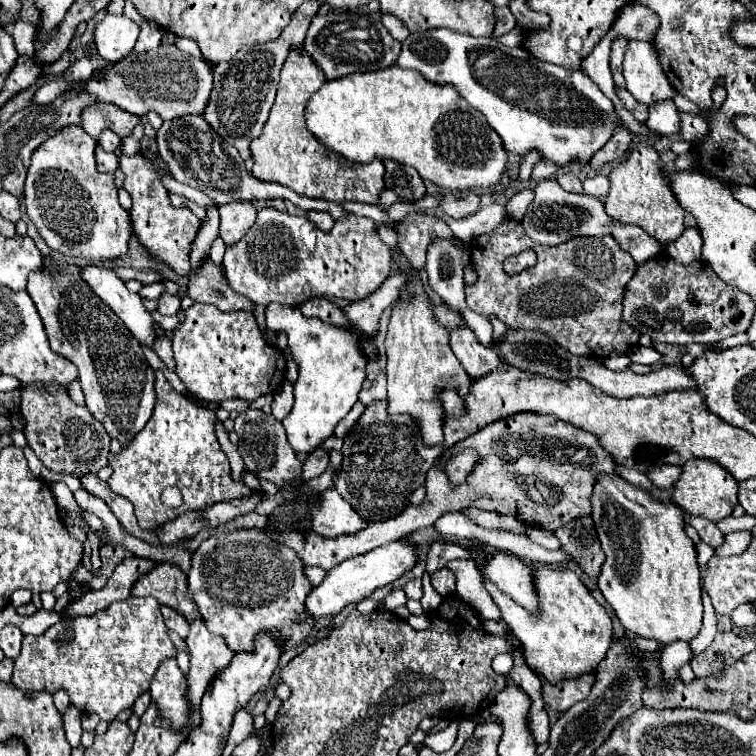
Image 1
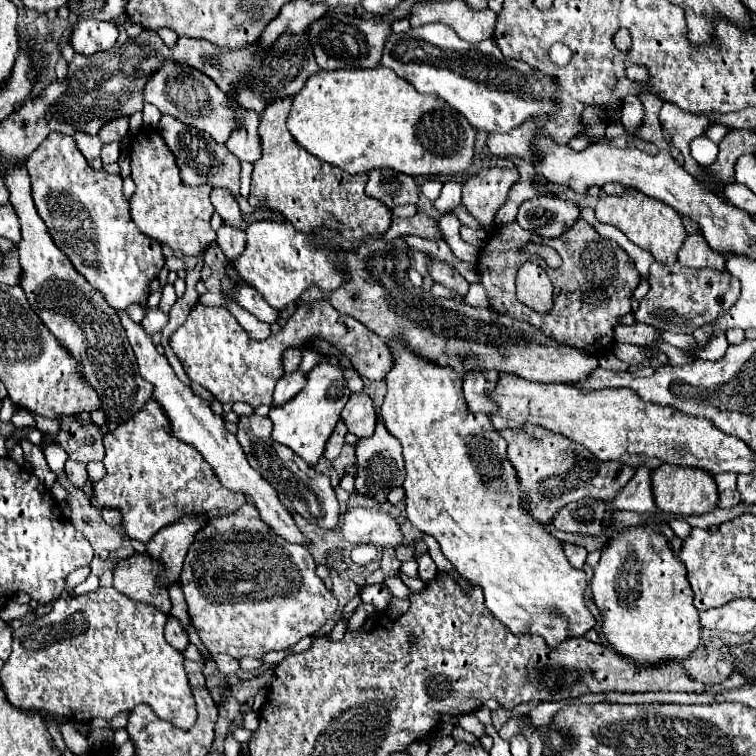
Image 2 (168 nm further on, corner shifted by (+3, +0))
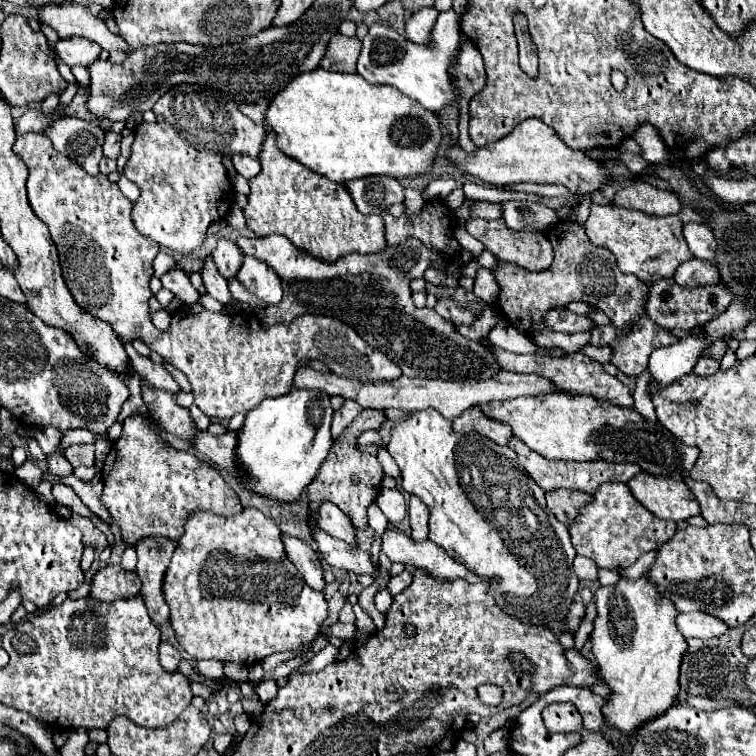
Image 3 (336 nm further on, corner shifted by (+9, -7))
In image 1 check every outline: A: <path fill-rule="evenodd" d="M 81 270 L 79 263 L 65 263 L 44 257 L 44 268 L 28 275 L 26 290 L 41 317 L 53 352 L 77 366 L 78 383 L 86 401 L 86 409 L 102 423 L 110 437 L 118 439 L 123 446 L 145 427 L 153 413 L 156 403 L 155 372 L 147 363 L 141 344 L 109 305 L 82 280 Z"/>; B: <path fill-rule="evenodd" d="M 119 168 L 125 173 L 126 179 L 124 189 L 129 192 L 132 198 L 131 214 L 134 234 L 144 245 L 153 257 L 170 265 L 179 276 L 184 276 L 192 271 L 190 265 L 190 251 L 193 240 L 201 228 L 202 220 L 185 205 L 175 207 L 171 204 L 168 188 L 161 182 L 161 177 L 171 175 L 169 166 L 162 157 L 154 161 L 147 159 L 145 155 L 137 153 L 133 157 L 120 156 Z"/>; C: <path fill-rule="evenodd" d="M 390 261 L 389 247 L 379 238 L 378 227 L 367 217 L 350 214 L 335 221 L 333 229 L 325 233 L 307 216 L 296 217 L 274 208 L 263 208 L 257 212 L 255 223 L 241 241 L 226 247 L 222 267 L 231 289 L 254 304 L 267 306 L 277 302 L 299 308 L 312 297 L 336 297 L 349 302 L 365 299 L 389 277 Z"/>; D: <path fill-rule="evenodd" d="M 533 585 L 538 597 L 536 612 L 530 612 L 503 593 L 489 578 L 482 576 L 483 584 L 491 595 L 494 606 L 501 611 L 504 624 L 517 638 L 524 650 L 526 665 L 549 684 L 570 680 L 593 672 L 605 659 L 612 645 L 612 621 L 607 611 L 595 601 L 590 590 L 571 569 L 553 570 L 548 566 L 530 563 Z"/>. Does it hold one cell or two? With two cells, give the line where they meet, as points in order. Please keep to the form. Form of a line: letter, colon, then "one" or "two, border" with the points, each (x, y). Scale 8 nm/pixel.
A: one
B: one
C: one
D: one

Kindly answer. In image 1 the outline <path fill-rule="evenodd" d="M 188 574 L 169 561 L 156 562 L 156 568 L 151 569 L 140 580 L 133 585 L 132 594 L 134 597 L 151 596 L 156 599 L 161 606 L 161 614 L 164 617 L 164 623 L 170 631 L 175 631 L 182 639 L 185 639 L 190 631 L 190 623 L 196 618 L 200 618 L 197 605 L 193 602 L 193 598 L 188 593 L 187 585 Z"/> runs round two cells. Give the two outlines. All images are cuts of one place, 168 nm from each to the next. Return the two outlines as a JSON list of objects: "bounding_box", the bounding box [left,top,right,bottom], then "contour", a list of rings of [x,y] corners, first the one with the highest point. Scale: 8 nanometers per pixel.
[{"bounding_box":[133,561,200,622],"contour":[[[169,561],[156,562],[156,568],[151,569],[133,585],[134,597],[151,596],[160,605],[166,605],[181,613],[187,622],[200,618],[197,605],[188,593],[188,574]]]},{"bounding_box":[160,605,190,639],"contour":[[[162,605],[160,609],[166,627],[170,631],[175,631],[182,639],[185,639],[190,631],[190,623],[185,620],[185,617],[181,616],[181,613],[171,609],[171,607]]]}]

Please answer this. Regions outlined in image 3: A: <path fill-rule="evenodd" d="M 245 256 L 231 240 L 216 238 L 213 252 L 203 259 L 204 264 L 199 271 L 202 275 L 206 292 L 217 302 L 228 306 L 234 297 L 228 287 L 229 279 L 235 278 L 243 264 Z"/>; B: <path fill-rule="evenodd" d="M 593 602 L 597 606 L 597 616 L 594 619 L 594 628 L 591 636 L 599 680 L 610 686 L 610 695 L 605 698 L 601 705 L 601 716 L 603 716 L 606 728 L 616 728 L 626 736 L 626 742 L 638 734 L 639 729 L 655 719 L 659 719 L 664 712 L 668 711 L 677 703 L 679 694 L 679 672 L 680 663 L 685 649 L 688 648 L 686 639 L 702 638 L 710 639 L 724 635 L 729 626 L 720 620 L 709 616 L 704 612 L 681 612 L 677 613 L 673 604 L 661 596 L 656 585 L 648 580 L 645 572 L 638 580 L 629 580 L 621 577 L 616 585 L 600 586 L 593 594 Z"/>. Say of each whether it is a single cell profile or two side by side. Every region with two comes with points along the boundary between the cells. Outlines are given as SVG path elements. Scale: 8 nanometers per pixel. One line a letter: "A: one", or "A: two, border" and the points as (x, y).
A: two, border (210, 253), (217, 271), (227, 281)
B: two, border (677, 613), (675, 615), (676, 630), (685, 639)

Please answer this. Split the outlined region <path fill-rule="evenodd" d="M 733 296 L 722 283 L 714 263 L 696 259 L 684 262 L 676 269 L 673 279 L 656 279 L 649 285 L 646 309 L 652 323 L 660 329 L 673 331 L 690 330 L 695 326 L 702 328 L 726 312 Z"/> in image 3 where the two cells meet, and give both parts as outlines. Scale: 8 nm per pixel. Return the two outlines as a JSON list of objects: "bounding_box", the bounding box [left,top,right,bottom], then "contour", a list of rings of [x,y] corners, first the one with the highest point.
[{"bounding_box":[673,257,720,290],"contour":[[[696,257],[680,265],[673,279],[677,286],[688,287],[689,290],[720,283],[720,275],[714,263]]]},{"bounding_box":[646,279,733,331],"contour":[[[656,279],[649,285],[649,297],[646,309],[652,323],[660,329],[673,331],[690,330],[695,326],[702,328],[707,322],[714,321],[721,313],[726,312],[733,296],[722,283],[689,290],[677,286],[674,279]]]}]

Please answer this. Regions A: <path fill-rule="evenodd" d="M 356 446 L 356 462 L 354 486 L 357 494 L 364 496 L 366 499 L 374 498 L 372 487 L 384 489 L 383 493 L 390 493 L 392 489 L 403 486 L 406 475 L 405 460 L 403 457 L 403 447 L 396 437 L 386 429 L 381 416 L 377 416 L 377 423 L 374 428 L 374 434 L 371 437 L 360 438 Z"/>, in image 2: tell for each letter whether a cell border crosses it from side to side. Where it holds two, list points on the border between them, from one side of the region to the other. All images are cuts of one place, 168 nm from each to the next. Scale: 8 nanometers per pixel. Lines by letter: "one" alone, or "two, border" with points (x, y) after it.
A: one

